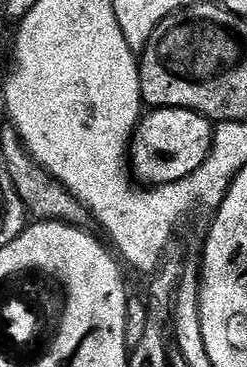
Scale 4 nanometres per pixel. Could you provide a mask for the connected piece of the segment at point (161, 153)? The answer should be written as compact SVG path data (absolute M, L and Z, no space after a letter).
M151 109L140 120L131 138L130 168L134 176L147 187L177 183L193 175L193 171L205 163L214 134L212 122L201 113L188 109Z

